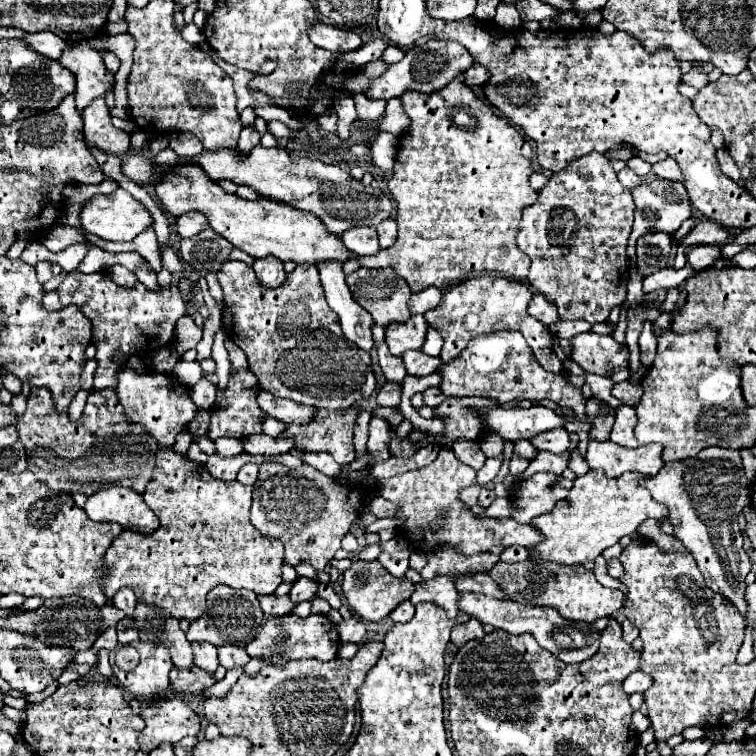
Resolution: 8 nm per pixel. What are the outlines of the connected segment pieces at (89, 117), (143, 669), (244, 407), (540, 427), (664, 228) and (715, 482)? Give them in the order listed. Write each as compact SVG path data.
M104 98L90 102L82 114L84 118L84 136L88 142L96 144L106 154L124 154L130 148L130 136L112 124L110 110Z
M136 640L132 646L140 652L140 664L132 672L122 672L116 668L114 676L124 690L128 690L140 702L152 704L154 698L162 696L170 686L168 674L174 668L172 658L164 646L156 646L152 642Z
M250 368L232 370L228 386L224 388L224 392L218 392L216 404L210 410L212 420L210 420L210 434L208 436L212 440L222 438L222 436L244 440L252 434L262 434L262 422L266 420L266 414L260 410L260 406L256 402L258 392L260 392L260 384L258 384L256 374L252 374Z
M532 406L528 410L524 408L484 410L484 426L488 426L488 430L500 434L504 440L510 442L530 440L540 432L564 426L564 422L566 422L564 418L556 416L552 410L542 406Z
M652 180L652 182L644 182L638 188L632 190L634 202L636 202L636 220L634 220L634 230L638 238L648 234L648 232L666 232L666 234L674 234L684 220L688 220L692 216L692 208L690 208L690 200L686 194L686 188L680 182L668 182L668 180Z
M730 450L730 460L700 462L698 458L688 458L684 462L668 462L656 476L646 478L642 482L642 486L646 486L658 502L664 502L670 508L670 524L674 526L674 536L694 556L708 588L722 594L728 602L732 602L736 606L736 610L740 612L740 616L744 618L744 614L748 610L748 604L744 602L744 590L746 590L744 578L750 572L750 560L742 548L744 542L742 542L742 532L738 528L738 514L742 512L744 506L750 504L752 482L748 482L748 478L744 476L740 452Z

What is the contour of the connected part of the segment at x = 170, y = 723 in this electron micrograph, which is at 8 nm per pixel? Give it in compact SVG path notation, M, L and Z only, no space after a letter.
M168 696L164 702L156 702L156 706L140 704L140 716L146 728L138 736L138 742L146 754L162 742L176 744L184 736L196 736L202 728L200 716L178 696Z

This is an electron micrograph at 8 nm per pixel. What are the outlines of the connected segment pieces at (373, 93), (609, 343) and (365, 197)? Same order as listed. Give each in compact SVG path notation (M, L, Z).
M430 40L424 46L414 46L406 52L406 56L388 66L388 72L382 74L382 78L366 78L366 76L345 76L331 72L326 75L322 82L327 88L334 90L347 90L351 94L364 94L370 100L390 100L390 98L398 98L404 92L416 90L416 92L434 92L444 88L454 76L466 72L472 66L472 56L468 56L468 50L464 46L460 46L458 42L442 42L442 40Z
M594 332L578 334L570 340L572 354L570 358L590 374L610 376L620 368L628 368L628 348L618 344L612 336L600 336Z
M256 146L250 156L240 156L236 150L204 150L200 156L192 158L198 162L204 172L212 180L232 180L238 186L248 186L262 194L264 198L286 202L298 210L312 212L318 220L324 222L330 234L340 236L342 232L354 226L378 226L384 218L392 216L394 204L390 192L366 188L360 180L352 180L352 176L334 164L324 164L320 160L312 160L308 156L290 154L282 148L262 148Z

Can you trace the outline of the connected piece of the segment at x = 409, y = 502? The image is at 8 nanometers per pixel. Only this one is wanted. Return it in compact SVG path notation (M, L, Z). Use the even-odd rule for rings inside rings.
M440 450L438 458L420 470L404 472L392 476L384 482L378 482L380 496L398 506L396 516L404 516L404 538L418 550L432 550L438 544L454 544L462 554L486 552L496 544L502 546L536 546L544 540L540 530L530 524L518 524L510 518L476 518L464 504L458 500L458 492L466 486L476 484L476 472L470 466L464 466L456 460L452 450ZM448 510L446 518L440 514Z

